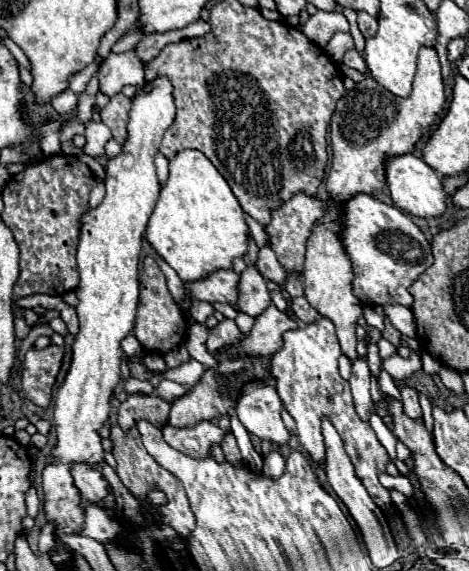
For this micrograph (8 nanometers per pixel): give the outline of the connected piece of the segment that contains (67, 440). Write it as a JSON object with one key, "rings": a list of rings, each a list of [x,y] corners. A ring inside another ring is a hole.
{"rings":[[[154,77],[144,85],[152,85],[150,91],[140,91],[132,99],[132,109],[126,123],[126,141],[122,145],[120,155],[108,159],[106,163],[106,195],[96,209],[88,209],[80,217],[80,241],[78,241],[78,271],[80,271],[80,285],[76,287],[76,295],[80,299],[76,311],[80,319],[80,333],[72,345],[72,365],[66,375],[64,385],[56,393],[54,403],[54,427],[58,435],[58,443],[52,451],[52,463],[46,465],[42,473],[44,495],[46,495],[46,519],[56,523],[56,533],[78,533],[84,527],[84,511],[80,507],[80,491],[72,483],[70,463],[84,461],[92,467],[100,469],[98,461],[104,459],[104,449],[100,445],[98,429],[104,425],[110,413],[110,397],[120,377],[120,363],[124,351],[120,349],[120,341],[132,333],[136,307],[138,307],[138,259],[140,259],[140,243],[146,229],[146,223],[156,207],[160,183],[154,171],[154,155],[162,141],[164,131],[174,123],[176,105],[174,105],[174,89],[168,77]],[[130,157],[130,165],[124,165],[124,159]]]}

